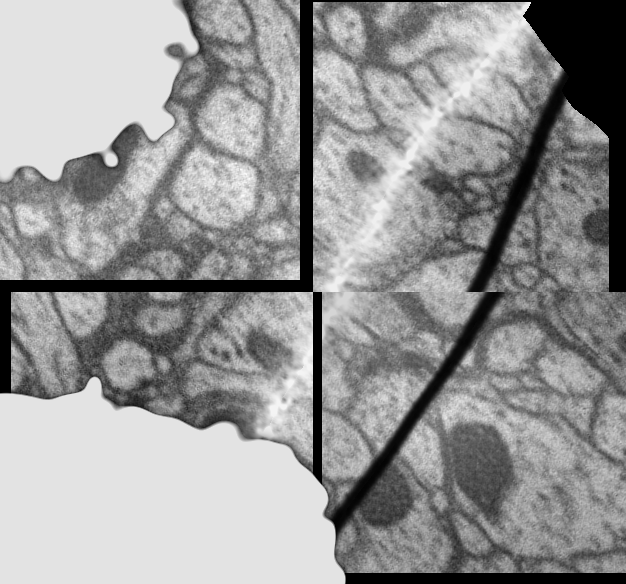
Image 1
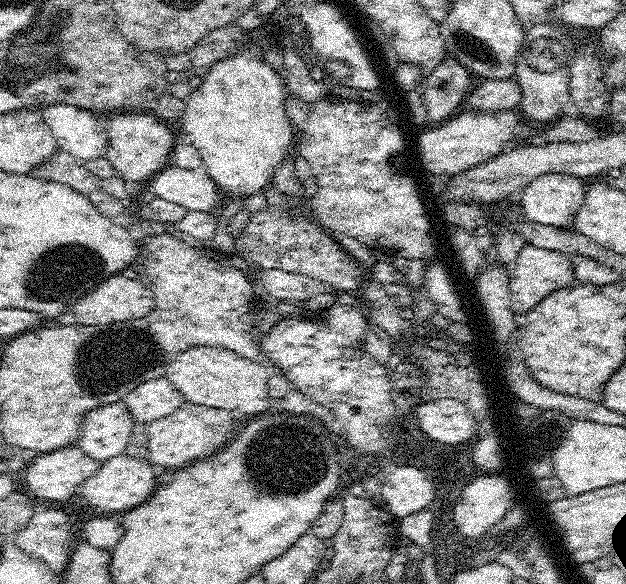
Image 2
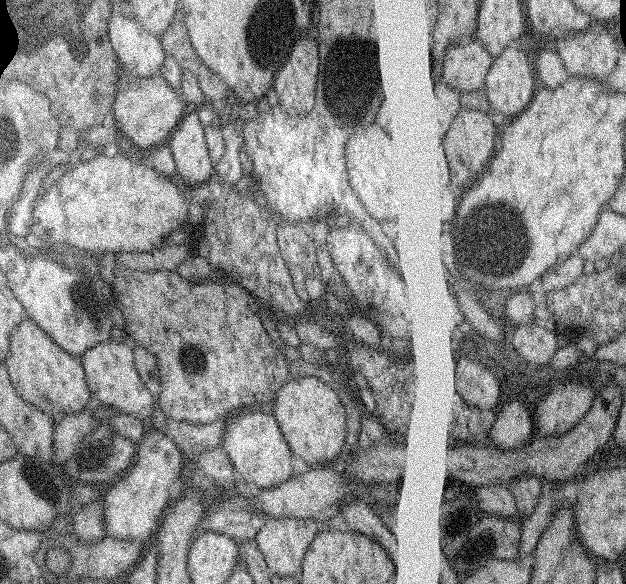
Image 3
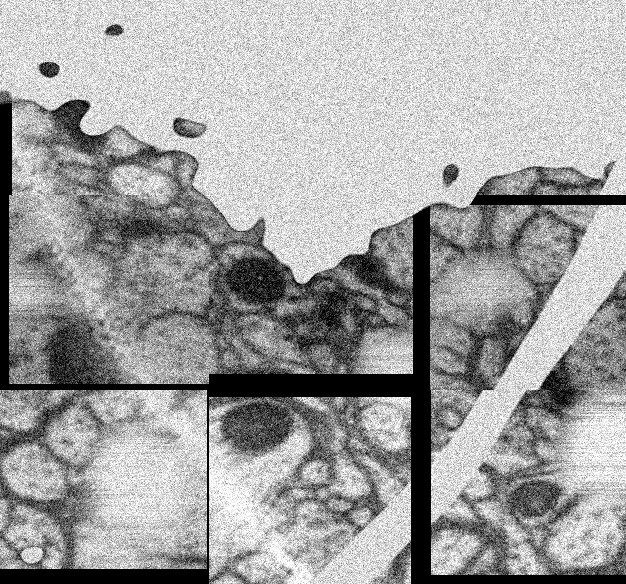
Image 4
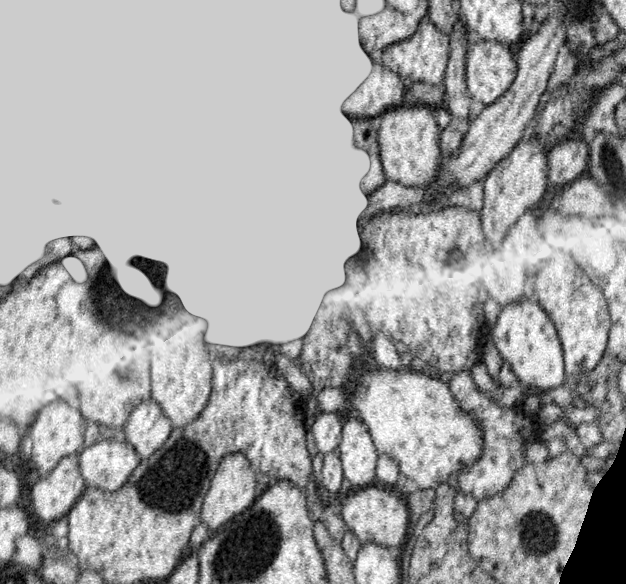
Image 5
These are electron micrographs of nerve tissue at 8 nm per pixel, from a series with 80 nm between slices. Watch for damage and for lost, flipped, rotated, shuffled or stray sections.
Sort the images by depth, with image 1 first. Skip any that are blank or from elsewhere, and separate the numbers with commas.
1, 5, 2, 3, 4

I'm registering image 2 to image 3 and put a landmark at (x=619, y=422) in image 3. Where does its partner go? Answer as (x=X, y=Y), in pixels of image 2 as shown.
(x=489, y=569)

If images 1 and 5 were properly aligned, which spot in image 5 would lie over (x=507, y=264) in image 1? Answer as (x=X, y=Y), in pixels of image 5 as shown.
(x=458, y=479)

